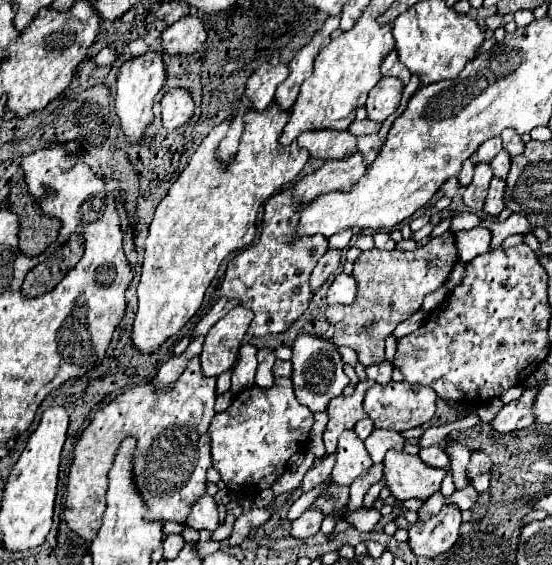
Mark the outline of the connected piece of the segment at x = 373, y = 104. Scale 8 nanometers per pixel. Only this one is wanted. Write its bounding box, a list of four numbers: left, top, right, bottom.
[366,76,404,122]

